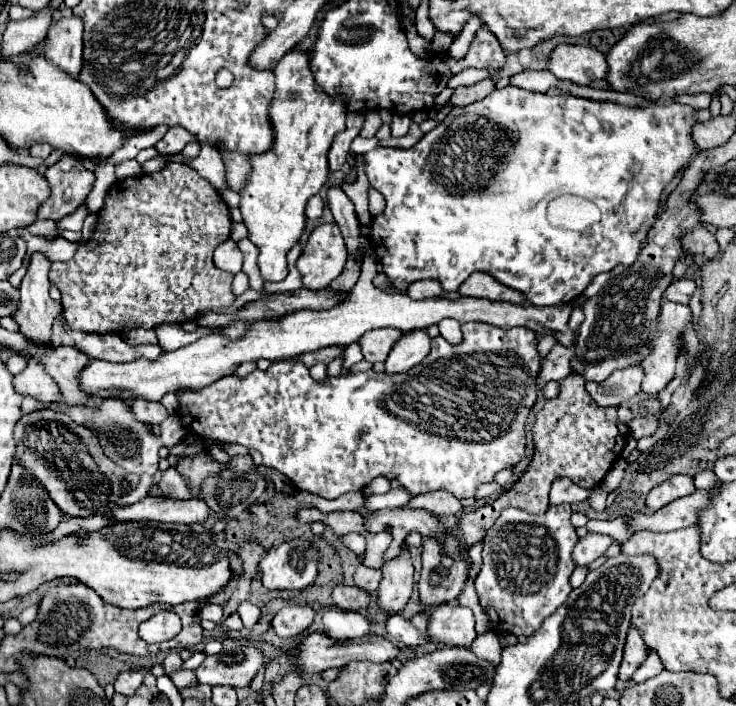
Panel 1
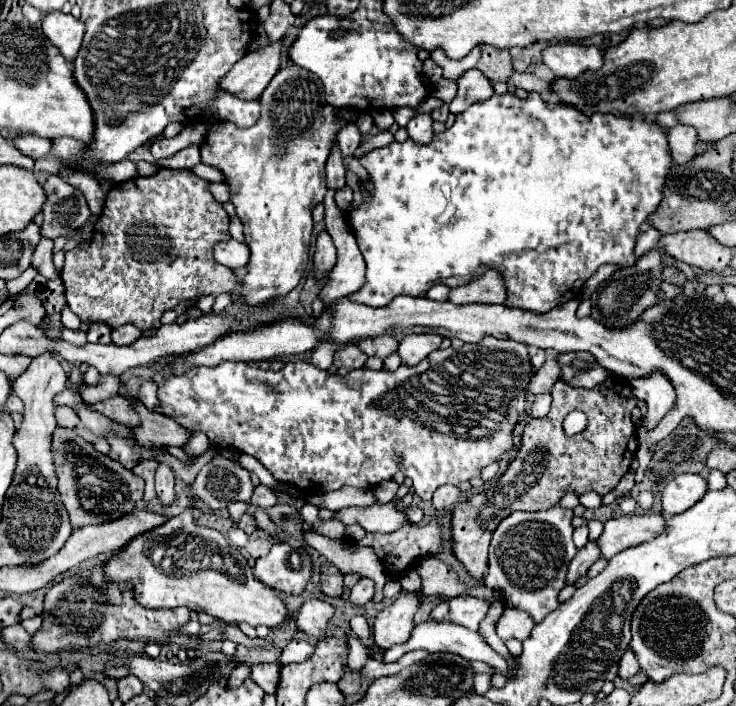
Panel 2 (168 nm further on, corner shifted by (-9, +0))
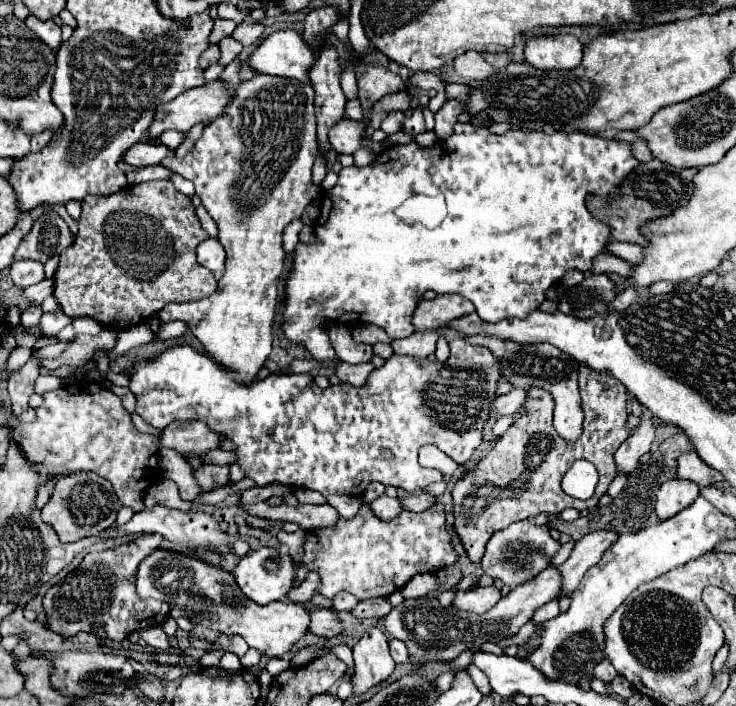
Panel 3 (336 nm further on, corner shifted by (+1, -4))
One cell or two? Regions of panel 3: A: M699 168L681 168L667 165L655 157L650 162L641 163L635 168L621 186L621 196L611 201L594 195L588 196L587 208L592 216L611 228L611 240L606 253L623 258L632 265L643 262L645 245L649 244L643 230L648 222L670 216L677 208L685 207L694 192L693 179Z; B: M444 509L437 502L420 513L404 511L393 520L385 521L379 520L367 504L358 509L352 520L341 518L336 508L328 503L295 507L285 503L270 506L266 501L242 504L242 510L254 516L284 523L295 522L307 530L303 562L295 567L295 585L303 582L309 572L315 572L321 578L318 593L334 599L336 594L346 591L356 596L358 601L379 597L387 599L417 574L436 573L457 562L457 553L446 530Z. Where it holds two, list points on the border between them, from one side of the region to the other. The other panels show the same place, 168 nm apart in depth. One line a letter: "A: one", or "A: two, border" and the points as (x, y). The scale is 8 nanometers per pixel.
A: two, border (611, 239), (628, 242), (644, 246)
B: two, border (340, 517), (332, 526), (315, 527), (307, 531)

